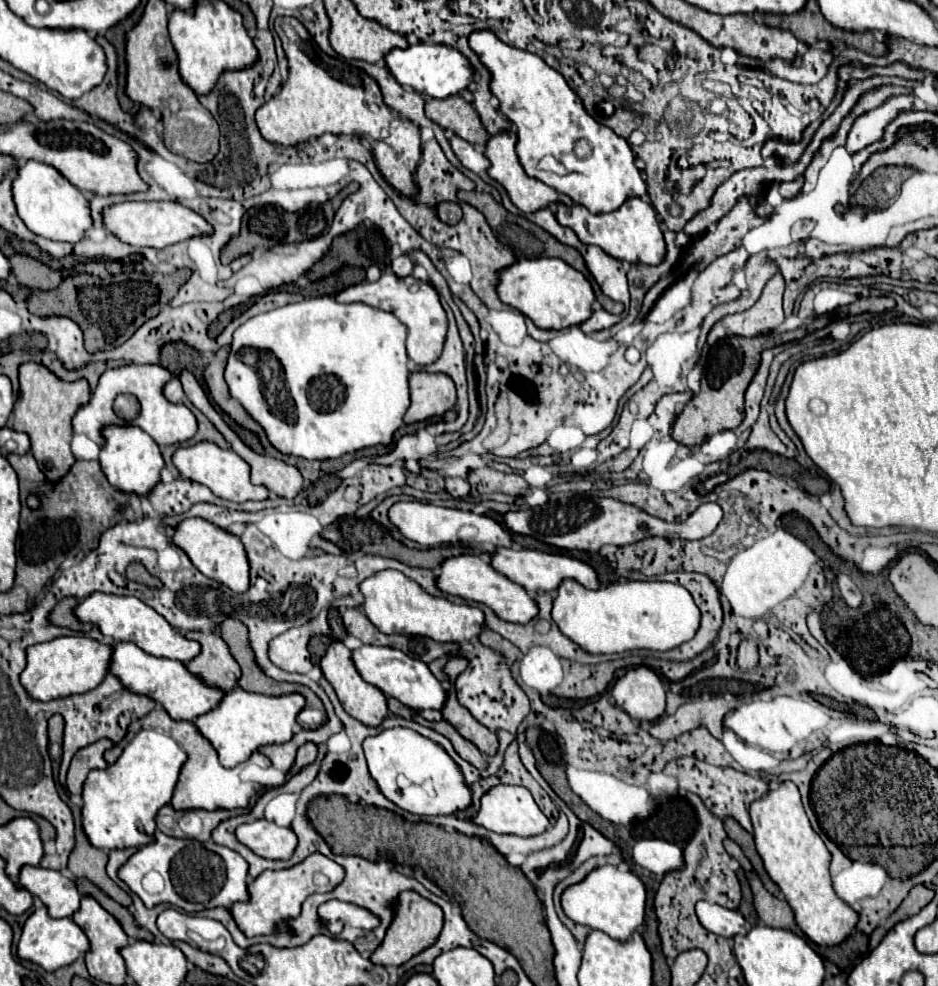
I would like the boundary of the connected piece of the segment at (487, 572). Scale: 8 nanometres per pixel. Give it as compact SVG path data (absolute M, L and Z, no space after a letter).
M461 554L461 556L453 556L453 558L443 560L443 564L439 566L439 576L437 576L435 584L445 594L461 596L463 600L479 602L479 604L489 606L499 618L503 618L507 622L525 624L537 612L533 598L519 584L507 580L507 576L495 572L487 560L483 560L479 556L473 556L473 554L471 556L469 554Z

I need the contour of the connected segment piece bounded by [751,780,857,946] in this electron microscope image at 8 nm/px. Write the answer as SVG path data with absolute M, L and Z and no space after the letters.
M789 780L781 782L777 790L769 790L751 804L751 822L755 828L755 846L765 870L785 894L799 928L817 946L835 946L843 942L857 924L857 912L833 892L829 878L831 854L819 834L811 828L797 786Z

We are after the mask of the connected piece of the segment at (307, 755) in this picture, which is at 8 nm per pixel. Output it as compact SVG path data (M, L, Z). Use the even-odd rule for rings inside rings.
M305 742L297 750L297 756L295 756L295 762L293 762L293 770L299 770L307 762L315 762L315 756L317 756L317 746L313 742Z

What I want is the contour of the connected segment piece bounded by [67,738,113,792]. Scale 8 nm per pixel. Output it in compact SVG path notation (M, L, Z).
M97 740L95 744L89 744L85 748L81 748L73 760L71 760L71 766L69 766L69 772L67 772L67 788L69 792L81 792L83 788L83 780L87 776L89 770L95 770L95 768L105 768L105 760L103 760L103 752L107 748L111 748L113 742L111 740Z

